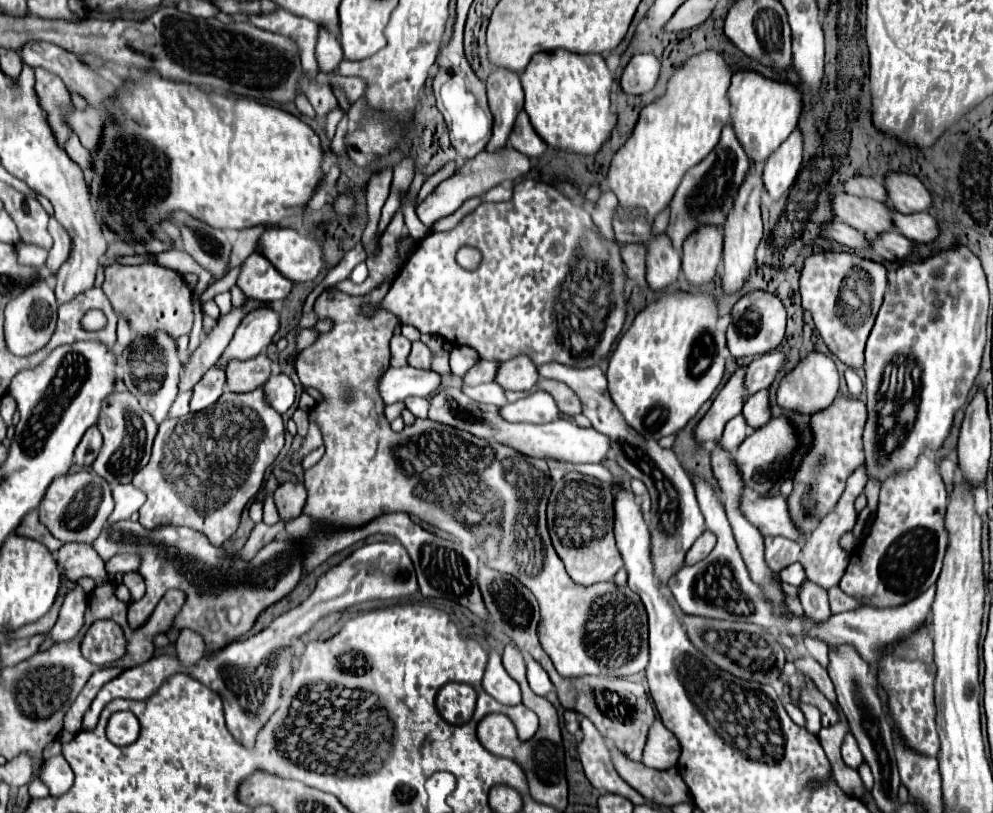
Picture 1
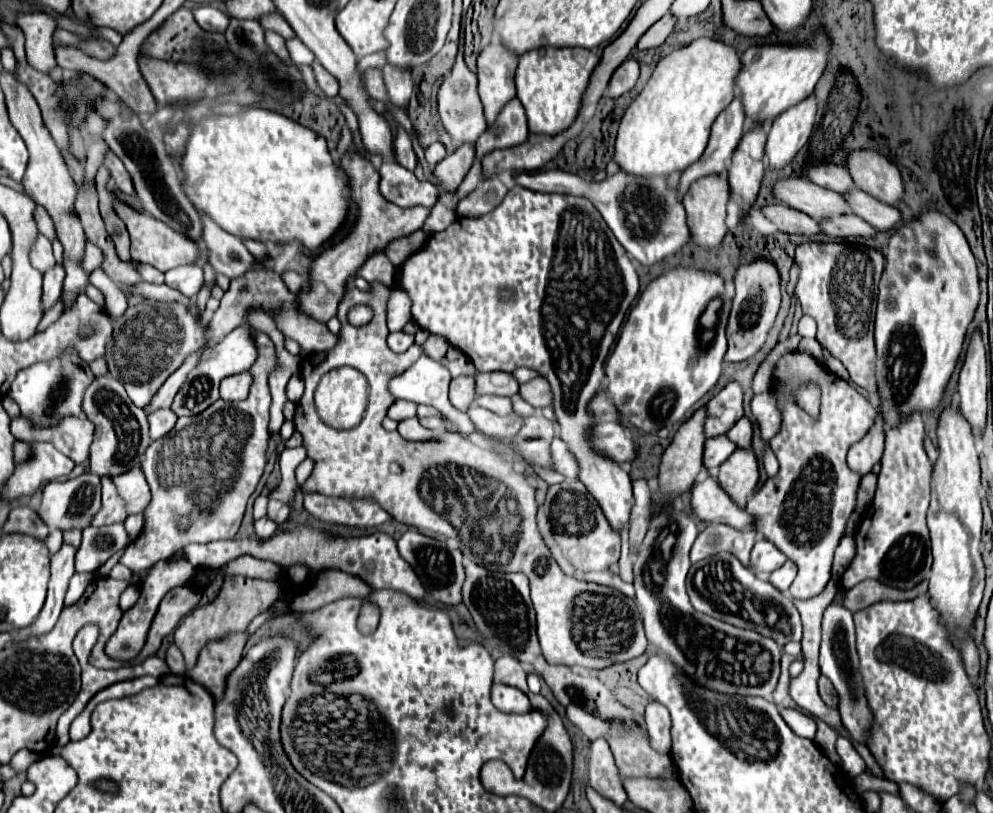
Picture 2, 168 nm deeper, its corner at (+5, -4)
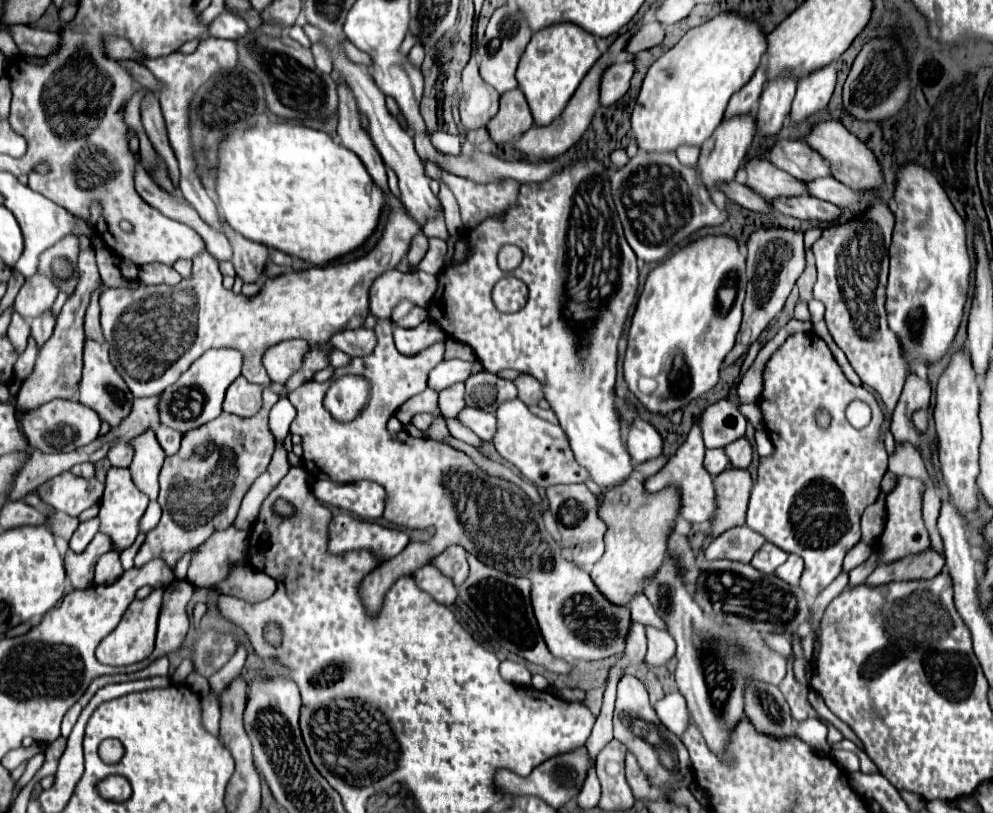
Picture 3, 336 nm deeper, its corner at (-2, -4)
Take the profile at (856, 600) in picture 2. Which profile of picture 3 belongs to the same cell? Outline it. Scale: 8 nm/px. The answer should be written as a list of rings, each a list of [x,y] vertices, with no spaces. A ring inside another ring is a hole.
[[[932,546],[926,548],[920,554],[910,554],[906,558],[900,558],[896,562],[880,564],[866,580],[866,584],[886,584],[892,580],[920,580],[920,578],[930,578],[936,572],[944,568],[946,558],[938,554]]]

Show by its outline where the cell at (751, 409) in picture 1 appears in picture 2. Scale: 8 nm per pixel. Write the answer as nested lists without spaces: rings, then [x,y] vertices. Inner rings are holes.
[[[741,418],[729,432],[727,436],[739,446],[739,448],[749,448],[751,446],[751,436],[753,436],[753,424],[749,418]]]

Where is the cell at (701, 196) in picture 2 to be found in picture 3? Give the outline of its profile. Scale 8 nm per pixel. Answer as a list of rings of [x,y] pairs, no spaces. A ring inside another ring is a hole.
[[[742,114],[736,118],[724,118],[720,122],[720,126],[716,128],[716,132],[702,144],[700,148],[700,160],[698,160],[698,170],[700,176],[704,180],[704,184],[708,186],[710,192],[716,192],[716,182],[720,180],[732,180],[740,168],[740,162],[744,160],[752,138],[756,134],[756,118],[754,114]]]

